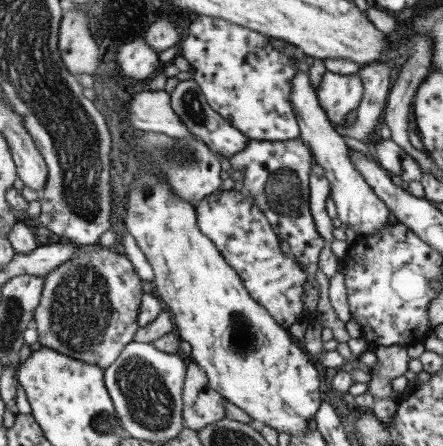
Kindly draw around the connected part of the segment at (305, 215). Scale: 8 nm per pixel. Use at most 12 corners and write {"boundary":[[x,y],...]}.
{"boundary":[[303,139],[250,140],[231,166],[309,273],[326,240],[312,214],[316,157]]}

